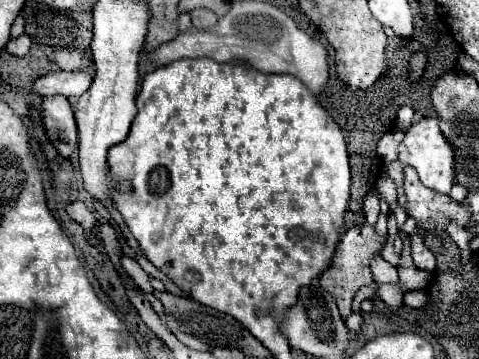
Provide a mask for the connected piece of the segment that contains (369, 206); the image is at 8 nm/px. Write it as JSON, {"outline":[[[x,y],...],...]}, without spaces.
{"outline":[[[374,193],[368,194],[364,198],[363,205],[366,222],[369,225],[374,226],[380,213],[380,203],[377,195]]]}

